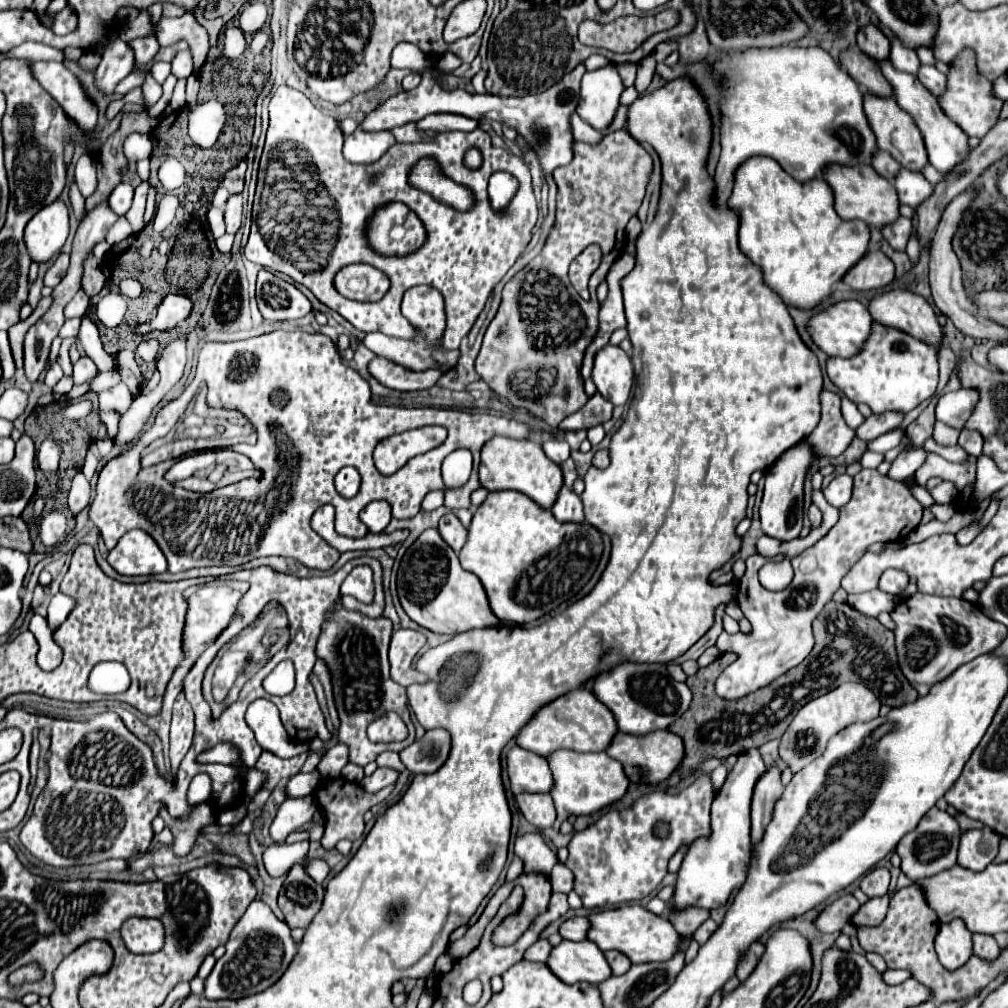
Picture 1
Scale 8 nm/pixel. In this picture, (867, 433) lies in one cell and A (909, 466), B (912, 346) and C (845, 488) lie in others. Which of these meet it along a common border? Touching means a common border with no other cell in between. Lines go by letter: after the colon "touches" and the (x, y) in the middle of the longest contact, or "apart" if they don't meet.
A: apart
B: touches (889, 411)
C: apart

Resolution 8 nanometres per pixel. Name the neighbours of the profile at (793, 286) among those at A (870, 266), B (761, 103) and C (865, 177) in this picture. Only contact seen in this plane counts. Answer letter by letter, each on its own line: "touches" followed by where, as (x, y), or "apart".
A: touches (853, 265)
B: touches (778, 165)
C: touches (836, 210)

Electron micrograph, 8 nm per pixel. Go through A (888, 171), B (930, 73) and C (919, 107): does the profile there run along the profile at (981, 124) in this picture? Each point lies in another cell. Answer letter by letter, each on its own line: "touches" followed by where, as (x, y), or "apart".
A: apart
B: touches (944, 86)
C: touches (950, 118)

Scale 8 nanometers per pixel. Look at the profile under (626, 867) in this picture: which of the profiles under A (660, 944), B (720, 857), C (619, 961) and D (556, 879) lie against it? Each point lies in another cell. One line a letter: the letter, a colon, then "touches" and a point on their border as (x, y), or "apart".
A: touches (620, 904)
B: touches (710, 823)
C: apart
D: touches (572, 873)

